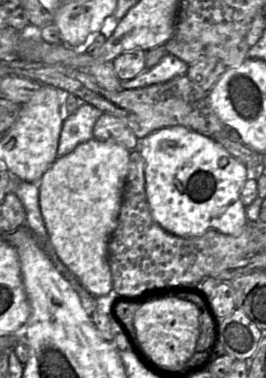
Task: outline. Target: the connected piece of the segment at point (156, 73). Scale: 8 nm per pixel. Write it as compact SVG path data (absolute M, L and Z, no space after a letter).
M165 53L152 68L145 69L136 77L121 80L122 89L141 88L166 82L176 76L185 75L189 65L173 54Z

